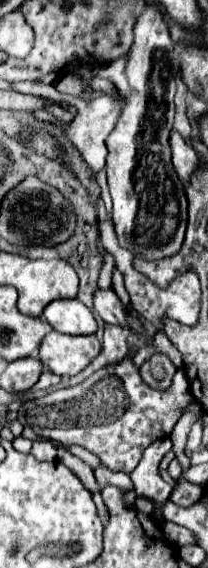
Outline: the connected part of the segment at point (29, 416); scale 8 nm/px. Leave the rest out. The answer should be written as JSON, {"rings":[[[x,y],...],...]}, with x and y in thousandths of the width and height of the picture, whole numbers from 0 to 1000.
{"rings":[[[611,629],[582,636],[582,667],[553,660],[553,646],[476,650],[380,678],[264,685],[216,699],[111,710],[91,741],[197,769],[264,773],[303,783],[409,787],[534,829],[630,833],[726,776],[813,769],[832,748],[918,706],[909,671],[880,650],[841,657],[813,685],[764,688],[688,674],[668,650],[630,639],[630,629]]]}

